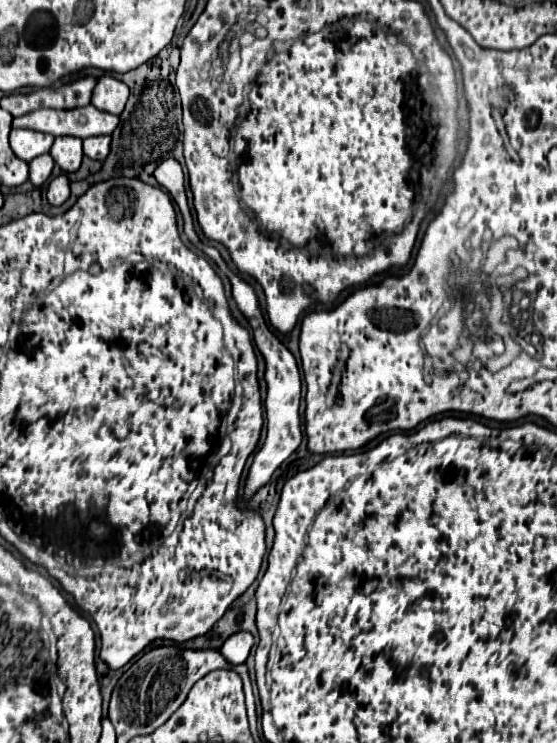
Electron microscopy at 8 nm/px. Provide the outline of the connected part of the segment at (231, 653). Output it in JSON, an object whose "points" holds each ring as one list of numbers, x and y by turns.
{"points":[[239,631,239,633,233,633,221,647,221,653,223,657,231,663,231,665,241,665,247,661,249,653,251,653,251,647,253,647,253,635,251,633,245,633,245,631]]}

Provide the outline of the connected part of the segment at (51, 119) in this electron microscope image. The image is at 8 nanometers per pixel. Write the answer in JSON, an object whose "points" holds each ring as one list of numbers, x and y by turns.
{"points":[[93,105,59,111,39,109,13,119,13,129,31,129,57,136,73,136,85,139,95,135,111,135,119,125,119,117,99,111]]}

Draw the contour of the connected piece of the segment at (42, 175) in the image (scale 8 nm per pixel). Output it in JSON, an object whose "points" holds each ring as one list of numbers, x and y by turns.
{"points":[[39,155,39,157,35,157,31,163,29,163,29,181,35,185,35,187,41,187,47,179,49,179,49,175,51,175,51,171,53,171,53,159,51,159,51,155]]}

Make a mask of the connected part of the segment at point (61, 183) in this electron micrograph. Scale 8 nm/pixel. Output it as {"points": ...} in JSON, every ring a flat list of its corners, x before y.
{"points":[[59,175,49,183,47,199,51,205,63,205,69,199,69,179,65,175]]}

